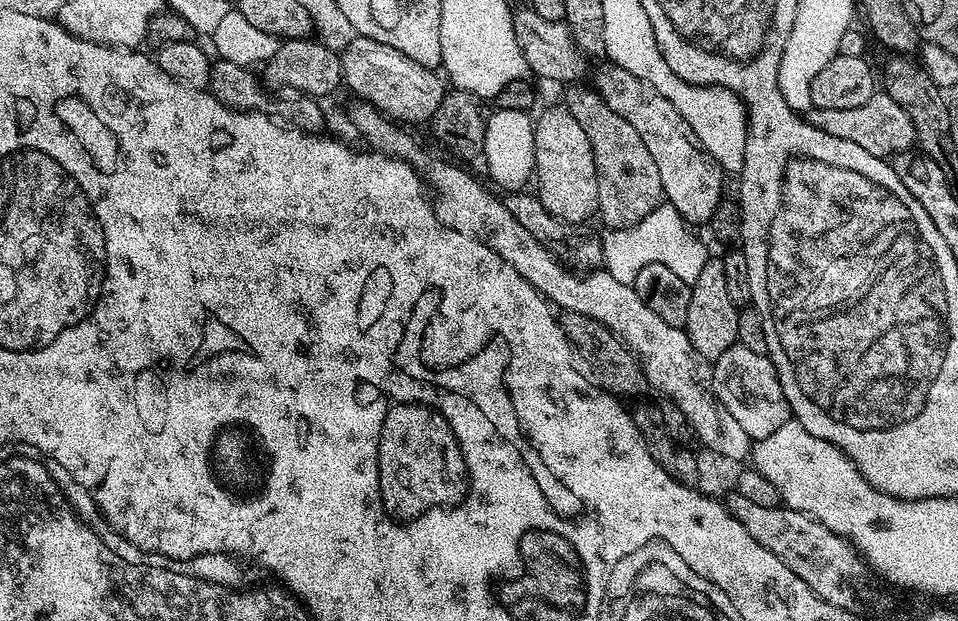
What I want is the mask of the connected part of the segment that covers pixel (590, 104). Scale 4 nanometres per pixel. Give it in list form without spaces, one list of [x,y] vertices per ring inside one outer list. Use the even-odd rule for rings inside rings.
[[[572,86],[562,100],[563,107],[568,109],[570,114],[574,114],[574,119],[578,121],[578,126],[582,126],[582,131],[586,133],[586,138],[590,138],[590,150],[594,154],[594,166],[596,167],[596,177],[598,178],[598,216],[608,223],[609,229],[617,228],[633,228],[638,222],[642,222],[642,218],[650,215],[655,208],[664,200],[664,191],[662,190],[662,177],[658,174],[658,165],[654,163],[654,158],[650,158],[650,150],[646,150],[646,142],[642,142],[642,138],[638,138],[638,130],[634,130],[634,126],[630,126],[630,122],[626,122],[626,118],[614,114],[614,110],[610,110],[610,106],[606,106],[606,102],[601,98],[595,87],[576,88],[580,86]]]

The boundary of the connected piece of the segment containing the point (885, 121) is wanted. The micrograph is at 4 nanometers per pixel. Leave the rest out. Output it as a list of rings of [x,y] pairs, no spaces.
[[[877,90],[862,106],[849,109],[813,107],[806,119],[814,127],[837,136],[842,141],[854,142],[867,153],[885,158],[894,158],[899,152],[909,151],[915,145],[912,143],[918,140],[918,134],[910,122],[910,114],[906,114],[906,110],[902,110],[902,106],[898,106],[898,102],[894,102],[894,98],[890,98],[883,90]]]

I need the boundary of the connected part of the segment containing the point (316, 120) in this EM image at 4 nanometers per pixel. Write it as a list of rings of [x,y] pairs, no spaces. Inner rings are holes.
[[[213,59],[207,91],[228,108],[235,108],[238,112],[258,112],[261,116],[277,116],[287,127],[296,128],[300,132],[320,134],[327,129],[324,127],[328,124],[328,116],[320,105],[323,103],[317,97],[296,92],[293,88],[285,88],[277,95],[257,73],[256,77],[252,72],[255,71],[249,70],[245,65]],[[275,95],[280,97],[276,100]]]

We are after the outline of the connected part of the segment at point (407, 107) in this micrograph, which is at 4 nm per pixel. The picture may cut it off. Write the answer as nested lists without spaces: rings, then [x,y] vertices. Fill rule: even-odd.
[[[359,34],[353,35],[353,40],[349,42],[340,52],[340,65],[342,66],[342,74],[344,75],[343,83],[348,84],[348,88],[363,103],[370,104],[379,111],[392,117],[395,121],[410,124],[420,124],[431,121],[434,110],[438,110],[438,102],[442,102],[446,91],[446,84],[436,77],[437,73],[431,68],[423,68],[418,62],[414,62],[410,58],[406,58],[398,50],[394,50],[390,46],[386,46],[382,42],[378,42],[374,38],[366,38]]]

